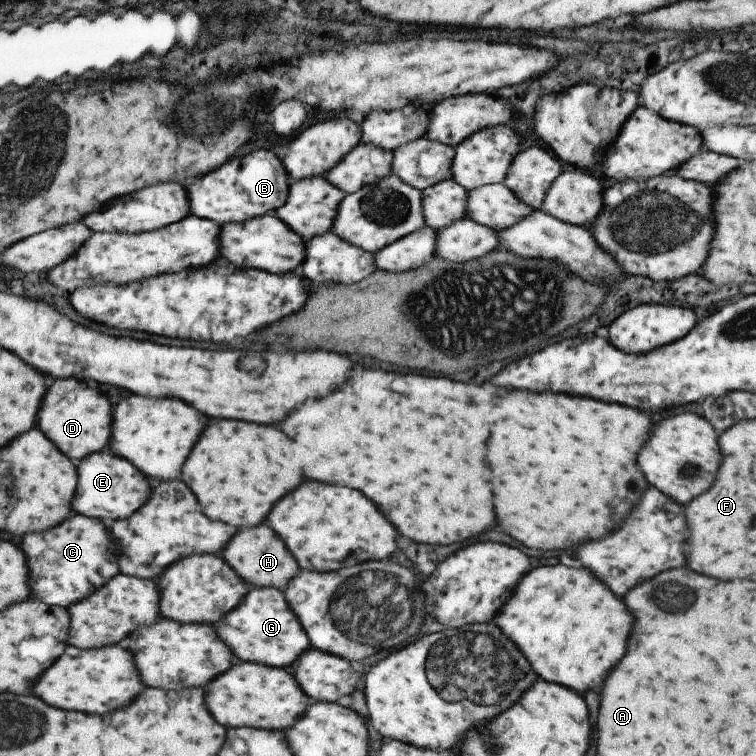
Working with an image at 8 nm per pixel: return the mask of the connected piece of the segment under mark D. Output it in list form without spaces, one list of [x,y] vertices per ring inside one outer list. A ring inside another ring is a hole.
[[[54,380],[38,412],[38,428],[72,460],[82,460],[110,444],[110,400],[82,380]]]

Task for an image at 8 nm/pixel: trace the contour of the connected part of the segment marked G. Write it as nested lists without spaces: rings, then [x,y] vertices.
[[[252,587],[235,609],[214,623],[214,628],[233,652],[235,660],[240,662],[289,669],[306,649],[312,648],[285,594],[274,587]]]

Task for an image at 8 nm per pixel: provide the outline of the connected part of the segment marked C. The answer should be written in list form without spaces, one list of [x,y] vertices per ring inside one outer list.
[[[76,513],[48,532],[24,536],[22,550],[30,566],[30,588],[38,599],[50,606],[68,609],[120,573],[118,546],[108,536],[108,530],[100,520]]]

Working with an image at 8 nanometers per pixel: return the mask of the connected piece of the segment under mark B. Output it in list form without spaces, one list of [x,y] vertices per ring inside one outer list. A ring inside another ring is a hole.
[[[258,150],[225,162],[220,168],[209,172],[185,189],[192,215],[223,225],[246,222],[270,212],[274,213],[287,200],[290,186],[288,179],[286,167],[277,154],[270,150]]]

